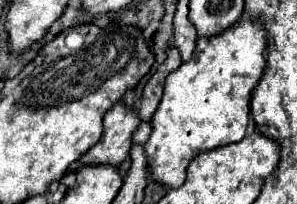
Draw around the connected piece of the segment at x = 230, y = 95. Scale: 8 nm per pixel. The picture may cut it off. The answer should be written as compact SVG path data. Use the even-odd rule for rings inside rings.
M242 16L236 26L212 38L198 38L194 56L168 74L162 102L152 116L152 134L144 144L150 174L168 188L186 180L186 166L200 154L244 138L250 118L250 98L266 66L264 26Z

